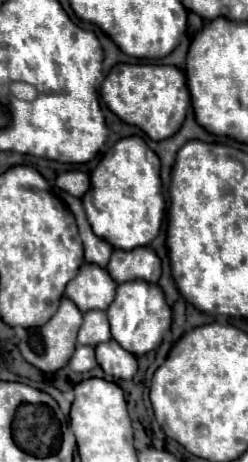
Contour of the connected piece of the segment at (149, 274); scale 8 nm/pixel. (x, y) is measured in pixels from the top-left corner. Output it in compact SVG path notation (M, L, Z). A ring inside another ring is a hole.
M136 247L132 251L114 249L106 269L116 283L124 283L128 279L156 283L160 279L160 257L150 247Z

